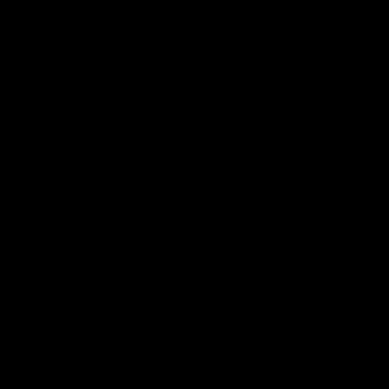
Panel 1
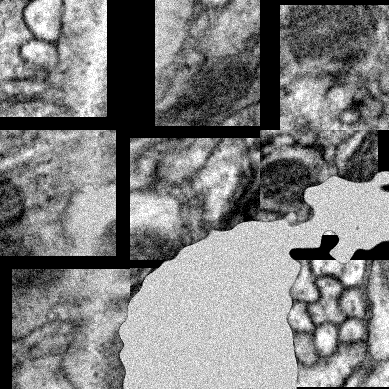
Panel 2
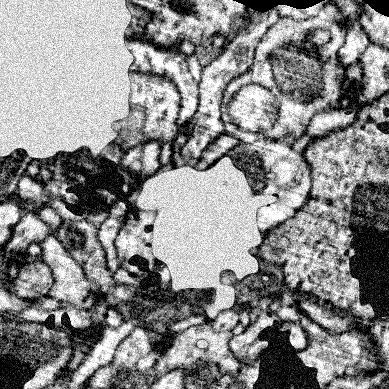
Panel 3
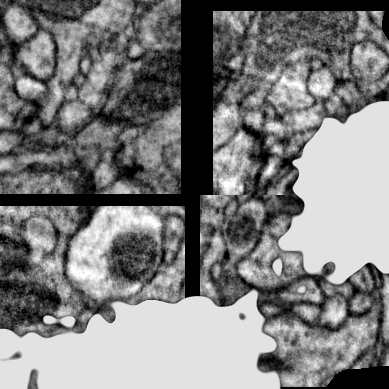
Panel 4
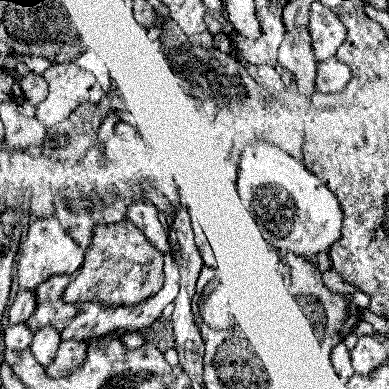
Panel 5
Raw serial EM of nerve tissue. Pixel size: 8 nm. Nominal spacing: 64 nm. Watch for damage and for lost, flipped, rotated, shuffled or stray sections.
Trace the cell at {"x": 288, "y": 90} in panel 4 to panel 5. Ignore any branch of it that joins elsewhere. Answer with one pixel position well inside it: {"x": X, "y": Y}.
{"x": 69, "y": 86}

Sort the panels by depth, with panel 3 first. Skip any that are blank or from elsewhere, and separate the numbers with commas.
3, 5, 2, 4

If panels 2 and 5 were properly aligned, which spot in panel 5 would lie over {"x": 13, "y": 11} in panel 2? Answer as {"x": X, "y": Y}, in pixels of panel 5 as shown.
{"x": 357, "y": 30}

